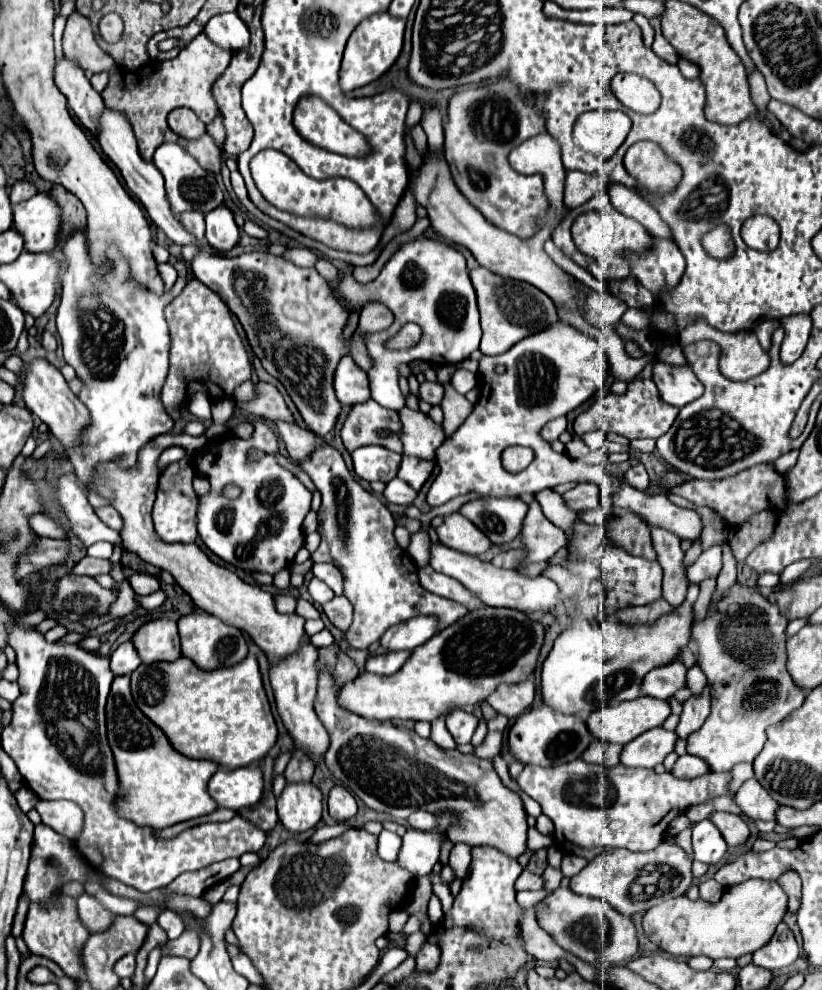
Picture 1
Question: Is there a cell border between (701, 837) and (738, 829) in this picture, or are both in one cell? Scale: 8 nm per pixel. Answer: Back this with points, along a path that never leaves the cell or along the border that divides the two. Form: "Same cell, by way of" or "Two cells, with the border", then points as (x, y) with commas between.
Two cells, with the border (712, 818), (716, 828), (722, 833), (729, 849)

